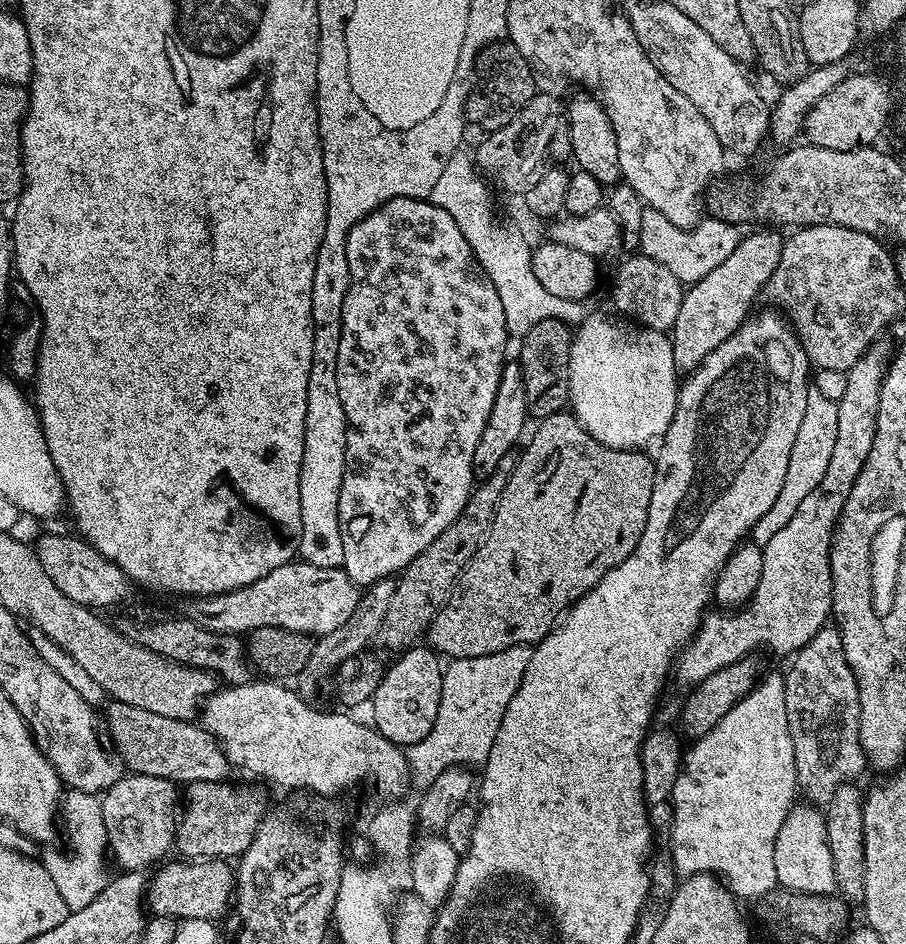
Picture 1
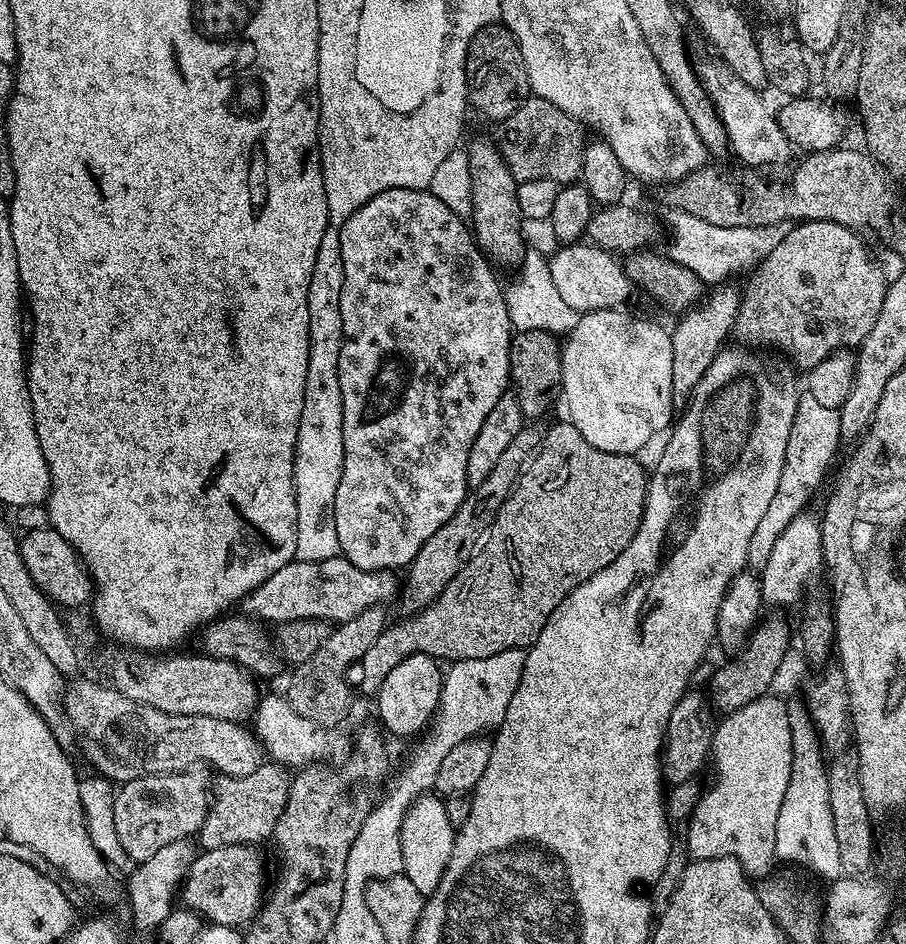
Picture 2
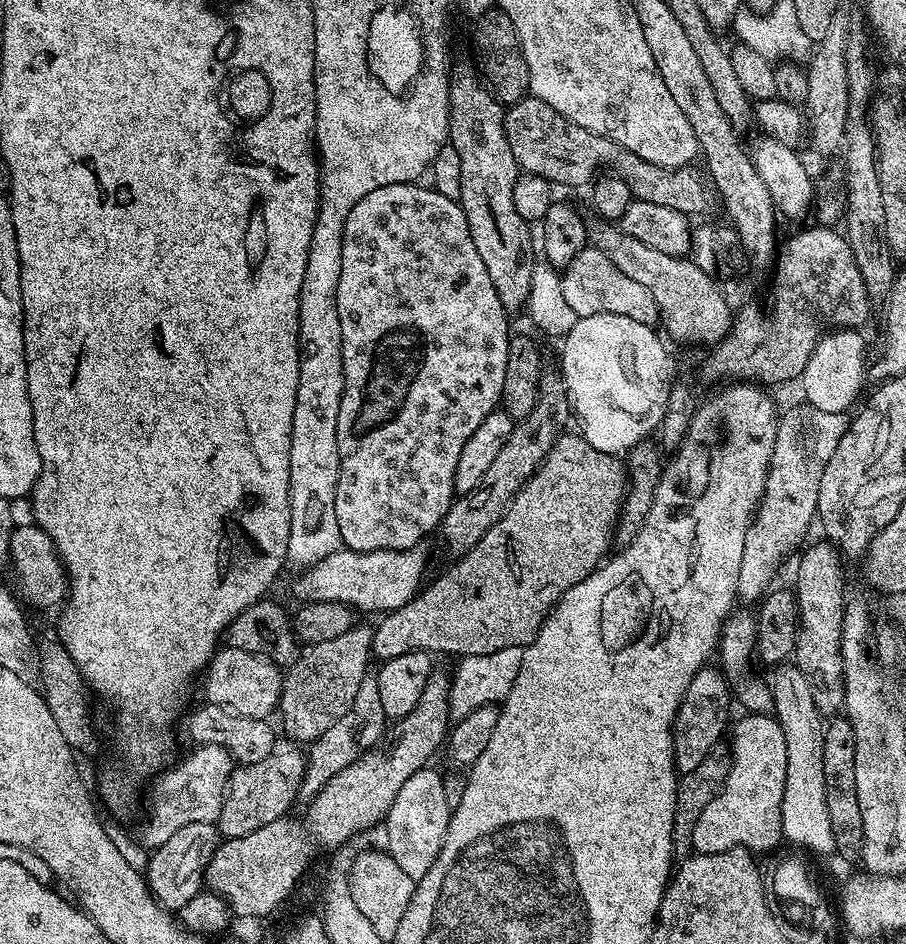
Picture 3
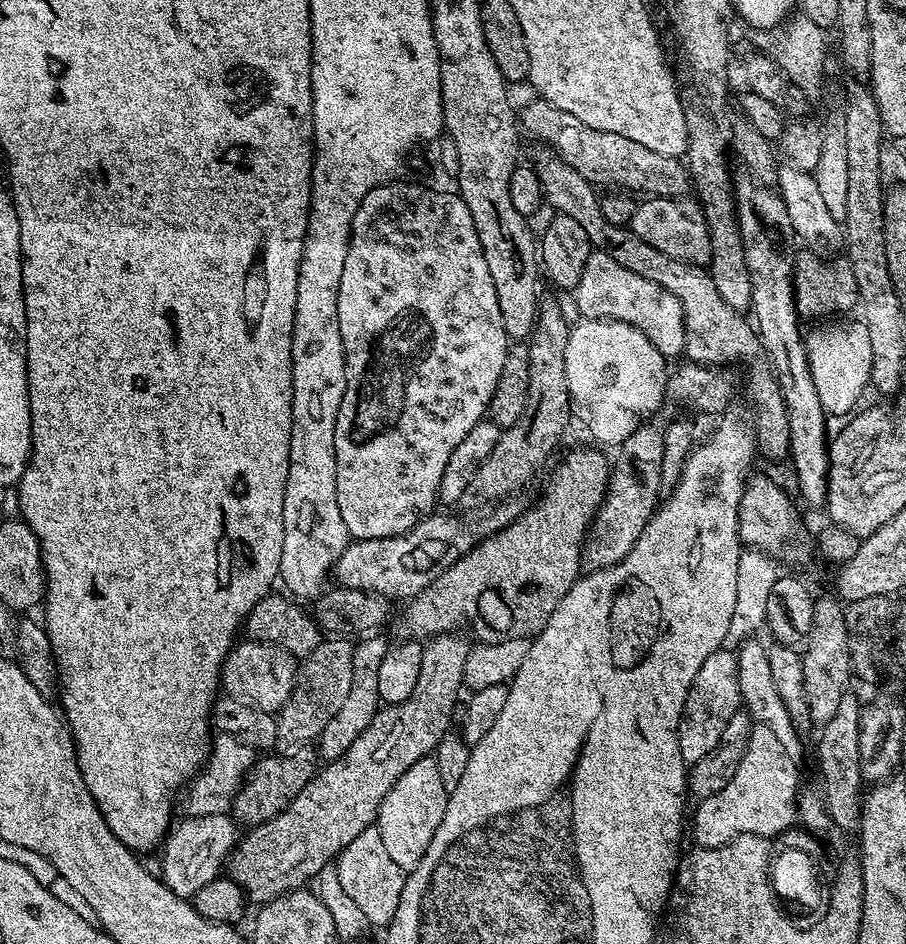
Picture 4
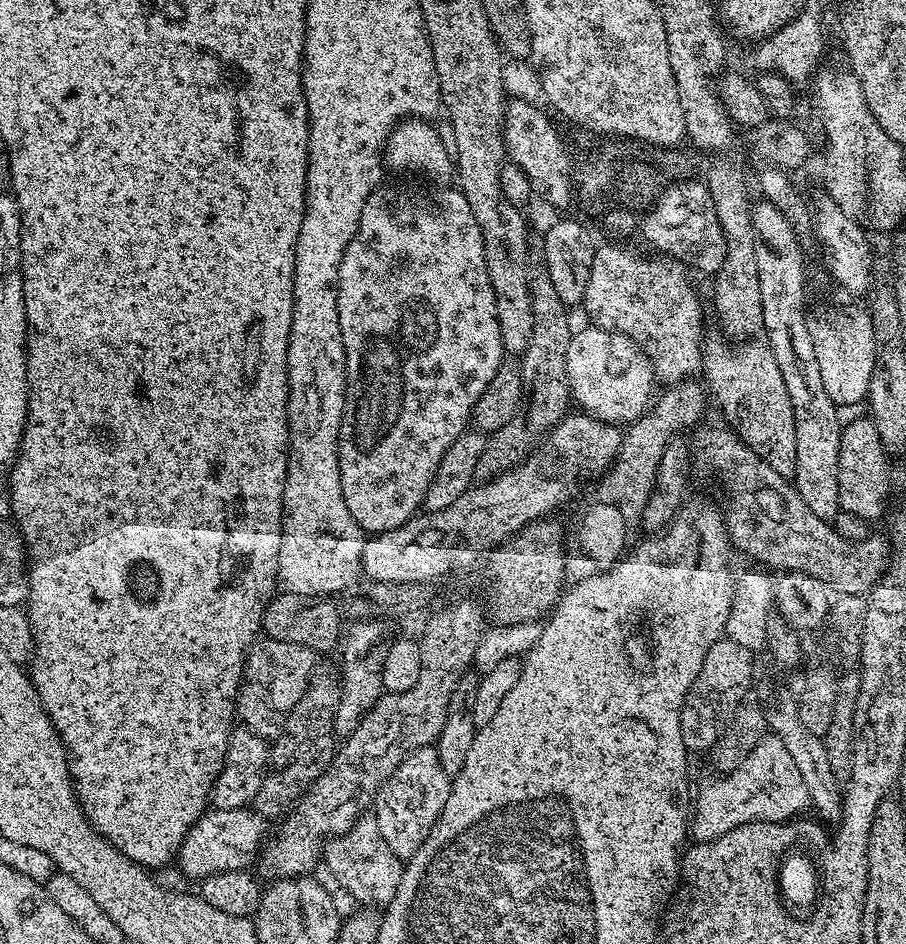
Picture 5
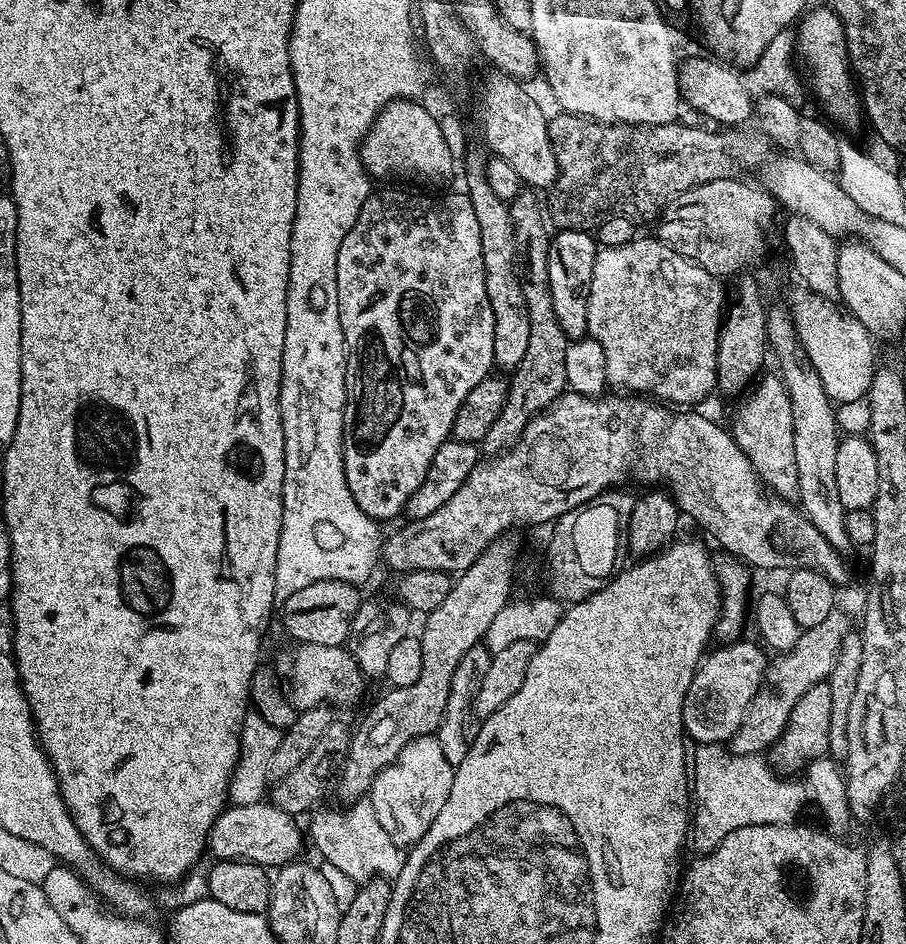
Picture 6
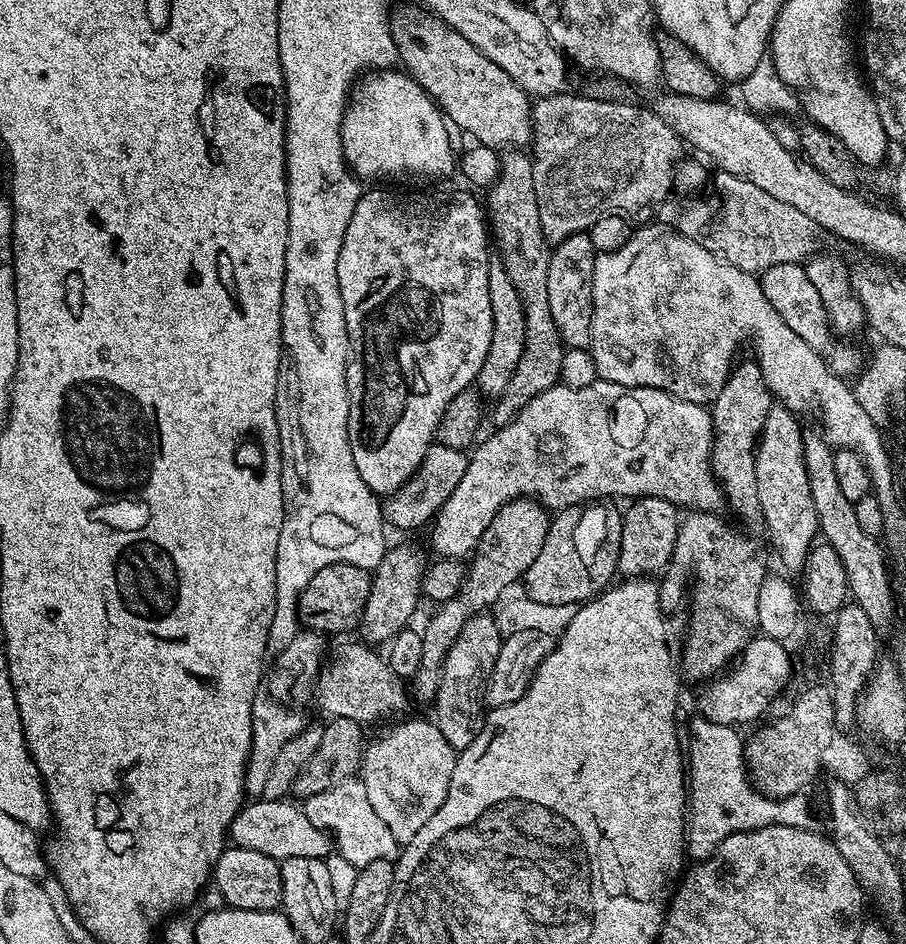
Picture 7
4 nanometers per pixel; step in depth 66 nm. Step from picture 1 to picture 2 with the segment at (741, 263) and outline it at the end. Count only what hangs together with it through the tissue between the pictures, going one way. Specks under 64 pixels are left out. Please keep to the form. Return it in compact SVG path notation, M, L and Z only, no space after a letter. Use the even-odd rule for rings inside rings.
M716 286L711 289L701 299L700 303L693 304L687 312L679 317L680 320L676 324L676 329L671 329L672 341L671 345L671 381L673 383L673 402L672 407L676 410L683 410L688 406L688 399L694 394L694 390L698 386L698 382L710 370L710 362L714 362L714 358L725 347L724 339L733 335L736 326L736 315L738 314L738 306L740 305L741 293L736 292L728 286Z

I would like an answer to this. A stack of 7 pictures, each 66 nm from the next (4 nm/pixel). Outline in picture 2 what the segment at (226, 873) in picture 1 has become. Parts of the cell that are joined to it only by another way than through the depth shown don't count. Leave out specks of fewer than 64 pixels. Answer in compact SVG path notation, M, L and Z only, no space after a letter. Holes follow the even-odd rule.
M235 844L201 851L182 885L183 907L197 912L208 924L231 928L247 925L266 899L264 860L260 850L250 844Z

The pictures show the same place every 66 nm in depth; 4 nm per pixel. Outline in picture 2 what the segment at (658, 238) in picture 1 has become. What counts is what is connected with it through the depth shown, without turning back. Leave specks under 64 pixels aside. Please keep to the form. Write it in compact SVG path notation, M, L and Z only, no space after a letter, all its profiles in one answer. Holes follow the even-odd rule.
M680 209L669 213L666 218L670 226L670 244L666 249L668 258L690 270L701 283L710 286L723 283L728 276L744 268L751 269L765 260L797 225L797 221L787 219L770 226L724 227L711 225Z

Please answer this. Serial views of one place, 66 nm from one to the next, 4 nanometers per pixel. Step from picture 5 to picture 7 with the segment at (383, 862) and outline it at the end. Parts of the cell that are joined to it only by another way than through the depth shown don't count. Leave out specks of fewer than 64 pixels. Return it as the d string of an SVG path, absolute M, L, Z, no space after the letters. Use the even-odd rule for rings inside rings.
M353 778L338 782L330 786L330 790L322 790L322 794L306 798L302 801L302 807L306 818L310 818L314 826L331 835L338 855L346 858L346 862L353 864L357 870L370 866L370 862L397 859L398 845L394 834L390 834L386 822L382 822L374 806L370 806L370 797L366 795L363 779Z

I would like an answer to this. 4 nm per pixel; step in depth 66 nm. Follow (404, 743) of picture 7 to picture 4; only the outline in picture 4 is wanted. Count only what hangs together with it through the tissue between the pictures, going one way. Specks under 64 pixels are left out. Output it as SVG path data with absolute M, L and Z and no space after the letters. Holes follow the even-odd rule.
M425 758L414 762L398 778L386 798L382 798L374 826L382 834L382 842L386 845L391 860L398 862L400 868L416 868L422 854L426 854L426 846L430 846L430 838L434 838L434 830L438 830L442 814L446 814L448 794L442 786L442 774L438 774L435 759Z

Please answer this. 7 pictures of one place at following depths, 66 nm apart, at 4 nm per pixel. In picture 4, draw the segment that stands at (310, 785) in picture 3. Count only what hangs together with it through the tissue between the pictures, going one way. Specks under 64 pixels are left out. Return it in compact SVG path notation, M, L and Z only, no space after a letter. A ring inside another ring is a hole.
M368 634L353 647L354 654L354 678L350 681L350 694L346 694L338 714L326 722L322 734L318 737L318 752L325 761L336 760L354 744L354 738L370 726L370 722L382 707L382 701L378 694L378 670L382 667L382 658L386 658L389 641L384 641L380 634Z

